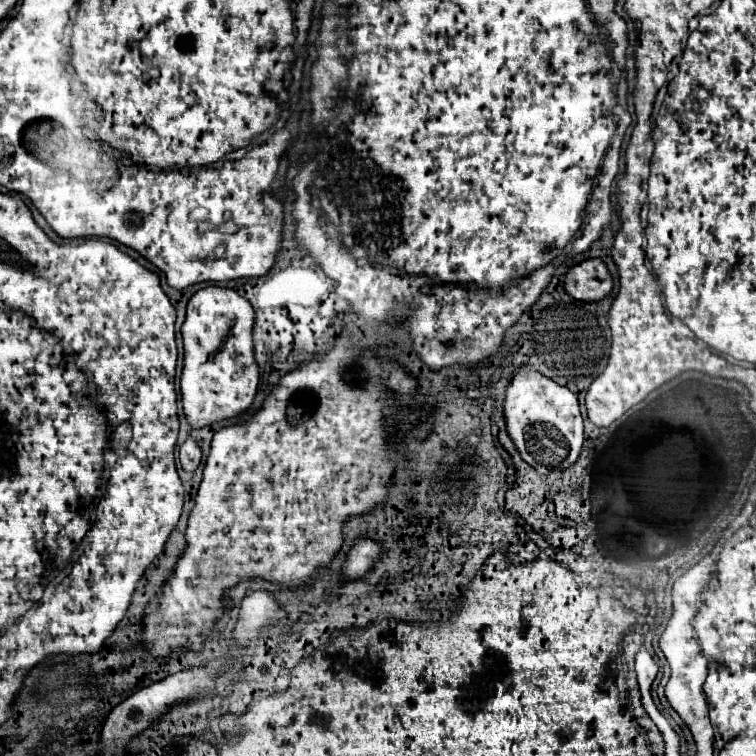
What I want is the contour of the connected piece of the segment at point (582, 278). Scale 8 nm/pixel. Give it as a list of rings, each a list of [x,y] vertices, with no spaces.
[[[600,258],[572,266],[564,276],[564,290],[578,300],[598,302],[612,290],[612,276]]]

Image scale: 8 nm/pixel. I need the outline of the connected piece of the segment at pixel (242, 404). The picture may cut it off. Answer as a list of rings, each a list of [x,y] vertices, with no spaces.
[[[208,286],[198,290],[186,310],[186,320],[182,324],[182,340],[184,340],[184,366],[182,366],[182,404],[188,422],[192,428],[202,428],[212,422],[222,422],[240,416],[254,400],[260,370],[254,360],[254,342],[252,342],[252,328],[254,328],[254,308],[236,294],[232,288],[218,288]]]

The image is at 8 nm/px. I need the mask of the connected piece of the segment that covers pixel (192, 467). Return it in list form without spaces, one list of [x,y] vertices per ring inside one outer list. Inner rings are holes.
[[[188,438],[182,446],[180,446],[180,462],[187,472],[193,472],[200,466],[202,459],[202,451],[198,444]]]

